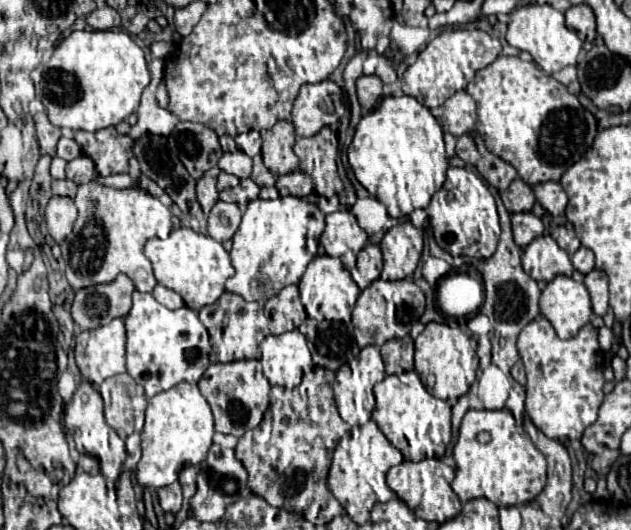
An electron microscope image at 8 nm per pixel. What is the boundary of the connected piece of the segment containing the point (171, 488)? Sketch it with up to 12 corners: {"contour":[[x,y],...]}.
{"contour":[[177,481],[159,489],[165,513],[181,509],[181,485]]}

